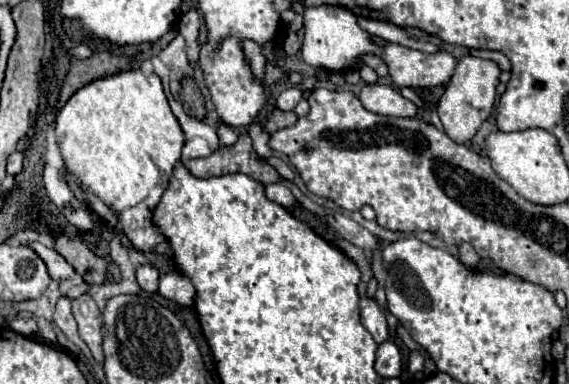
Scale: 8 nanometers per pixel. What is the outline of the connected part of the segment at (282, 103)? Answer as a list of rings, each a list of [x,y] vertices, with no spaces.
[[[292,86],[292,88],[286,88],[278,98],[276,98],[276,106],[280,108],[280,110],[294,110],[294,106],[298,104],[298,100],[302,98],[302,92],[296,88],[296,86]]]

